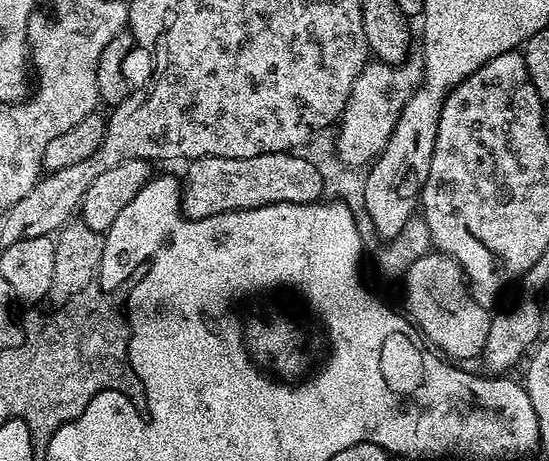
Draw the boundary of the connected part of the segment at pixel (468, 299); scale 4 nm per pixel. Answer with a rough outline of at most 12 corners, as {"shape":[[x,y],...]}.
{"shape":[[429,253],[404,272],[411,322],[452,361],[483,356],[492,315],[464,270]]}

